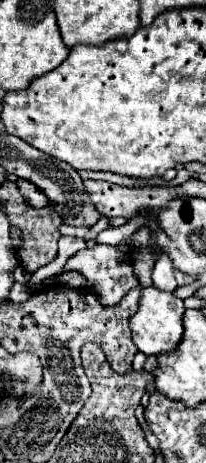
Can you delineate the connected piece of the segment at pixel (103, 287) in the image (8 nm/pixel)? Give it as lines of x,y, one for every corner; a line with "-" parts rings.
97,244
93,250
81,250
77,252
75,256
69,258
69,262
63,266
61,274
63,272
71,272
71,270
77,270
81,272
87,280
89,280
89,286
93,288
95,296
99,298
99,302
103,306
115,306
131,288
139,286
135,274
133,274
133,264
129,260
129,254
125,252
119,252
115,246
105,246
105,244

